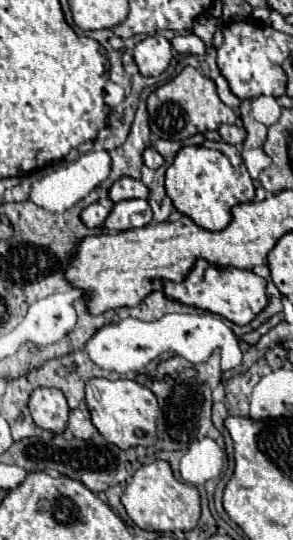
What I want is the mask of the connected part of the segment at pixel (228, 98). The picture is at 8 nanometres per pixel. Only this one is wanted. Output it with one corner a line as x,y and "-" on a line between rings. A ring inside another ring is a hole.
219,75
214,82
221,101
231,108
238,108
241,100
231,92
227,80
222,75

